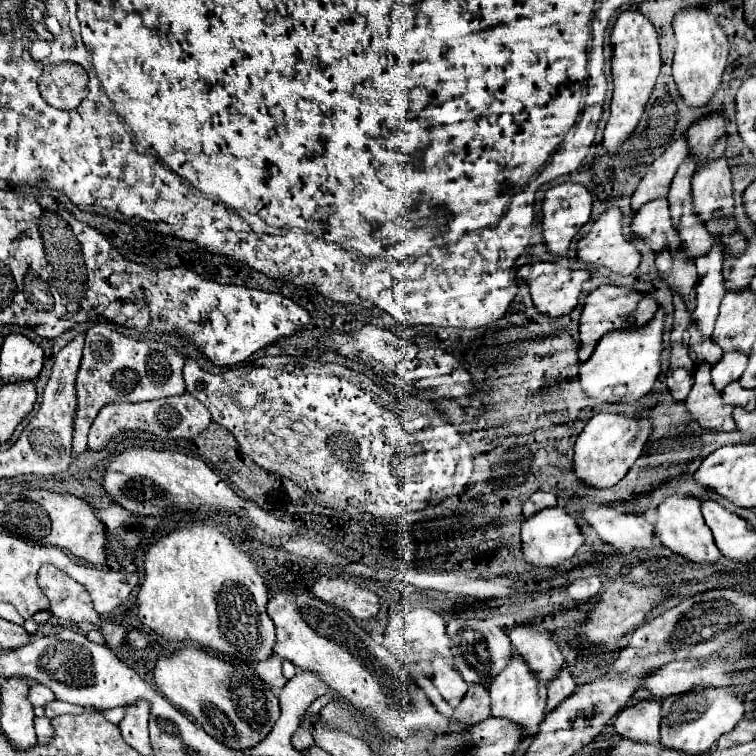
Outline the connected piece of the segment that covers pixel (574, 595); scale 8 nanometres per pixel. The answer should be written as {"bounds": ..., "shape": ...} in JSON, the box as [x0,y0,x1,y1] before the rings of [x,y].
{"bounds":[568,576,602,602],"shape":[[[588,576],[588,578],[578,578],[572,584],[568,584],[568,594],[572,600],[586,602],[592,596],[598,596],[602,592],[602,580],[598,576]]]}

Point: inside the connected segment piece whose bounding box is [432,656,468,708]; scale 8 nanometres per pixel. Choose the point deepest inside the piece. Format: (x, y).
(449, 683)

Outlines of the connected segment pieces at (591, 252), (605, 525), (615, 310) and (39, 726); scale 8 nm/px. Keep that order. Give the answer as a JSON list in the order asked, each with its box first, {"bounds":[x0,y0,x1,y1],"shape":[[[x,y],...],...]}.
[{"bounds":[578,206,640,276],"shape":[[[618,206],[608,208],[604,214],[600,214],[598,220],[594,220],[592,230],[578,242],[578,260],[584,264],[604,266],[608,270],[620,272],[624,276],[632,274],[640,264],[640,252],[634,246],[632,240],[628,240],[622,232],[622,210]]]},{"bounds":[582,504,654,552],"shape":[[[586,504],[582,512],[584,520],[598,532],[598,536],[616,546],[620,552],[632,552],[634,548],[650,548],[652,536],[654,536],[654,524],[644,514],[622,514],[614,506],[598,506],[598,504]]]},{"bounds":[578,284,658,362],"shape":[[[602,284],[596,290],[592,290],[586,296],[584,310],[580,316],[580,352],[578,352],[580,362],[590,358],[590,354],[594,352],[594,346],[606,332],[616,330],[616,328],[642,326],[654,316],[656,308],[658,304],[650,292],[638,292],[638,290],[630,290],[630,288],[614,286],[614,284]]]},{"bounds":[34,716,54,744],"shape":[[[46,716],[35,717],[34,727],[37,741],[40,742],[40,744],[48,744],[48,742],[52,740],[54,730],[49,718]]]}]

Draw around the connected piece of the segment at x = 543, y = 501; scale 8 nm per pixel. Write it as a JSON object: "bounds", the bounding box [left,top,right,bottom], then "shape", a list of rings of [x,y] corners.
{"bounds":[524,492,556,516],"shape":[[[534,492],[526,502],[524,502],[524,516],[532,516],[536,512],[540,512],[542,508],[548,506],[556,506],[556,496],[550,492]]]}

